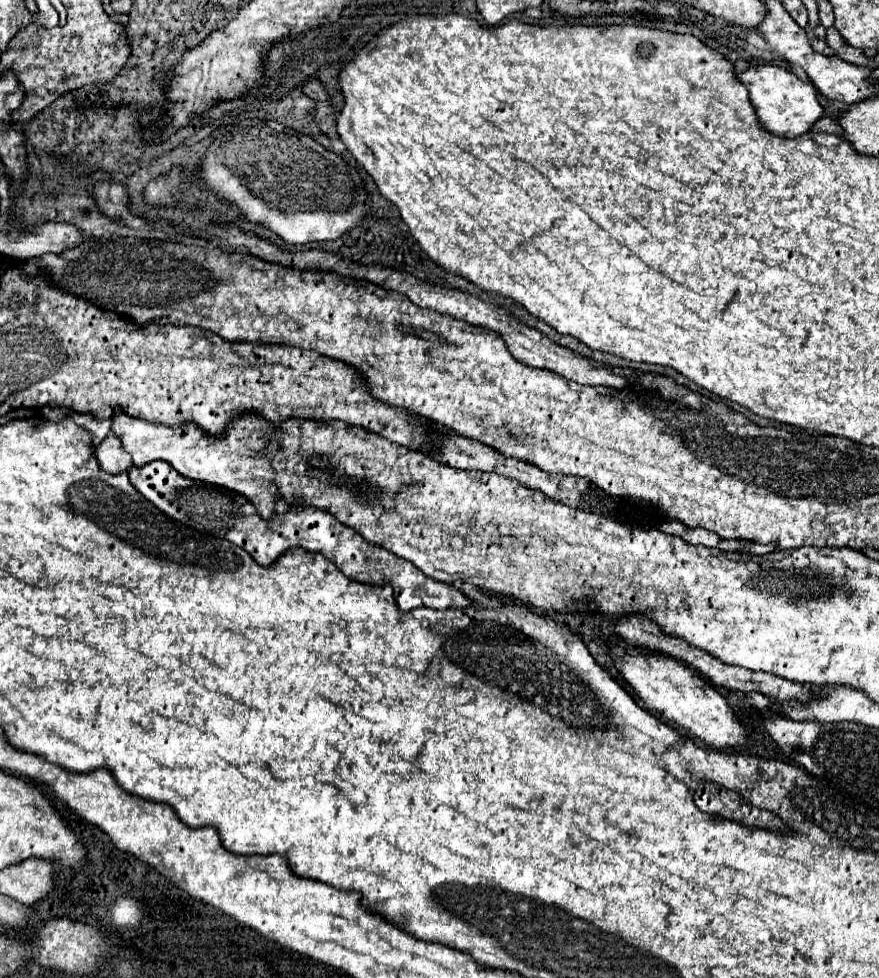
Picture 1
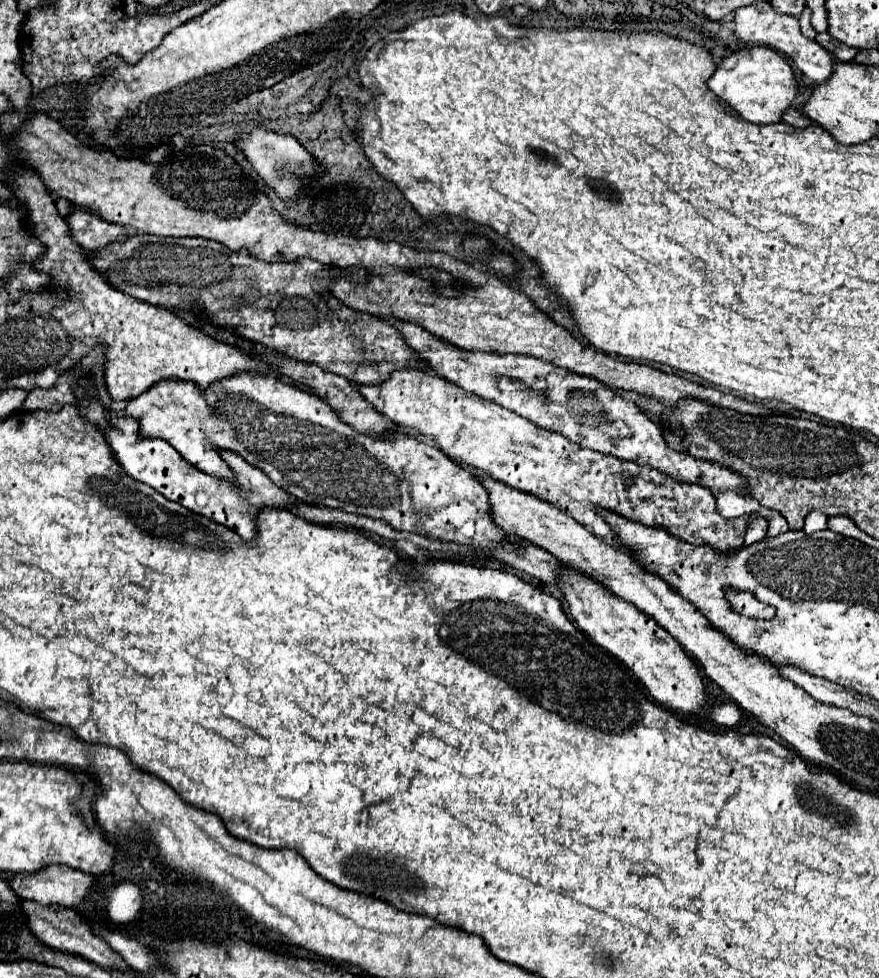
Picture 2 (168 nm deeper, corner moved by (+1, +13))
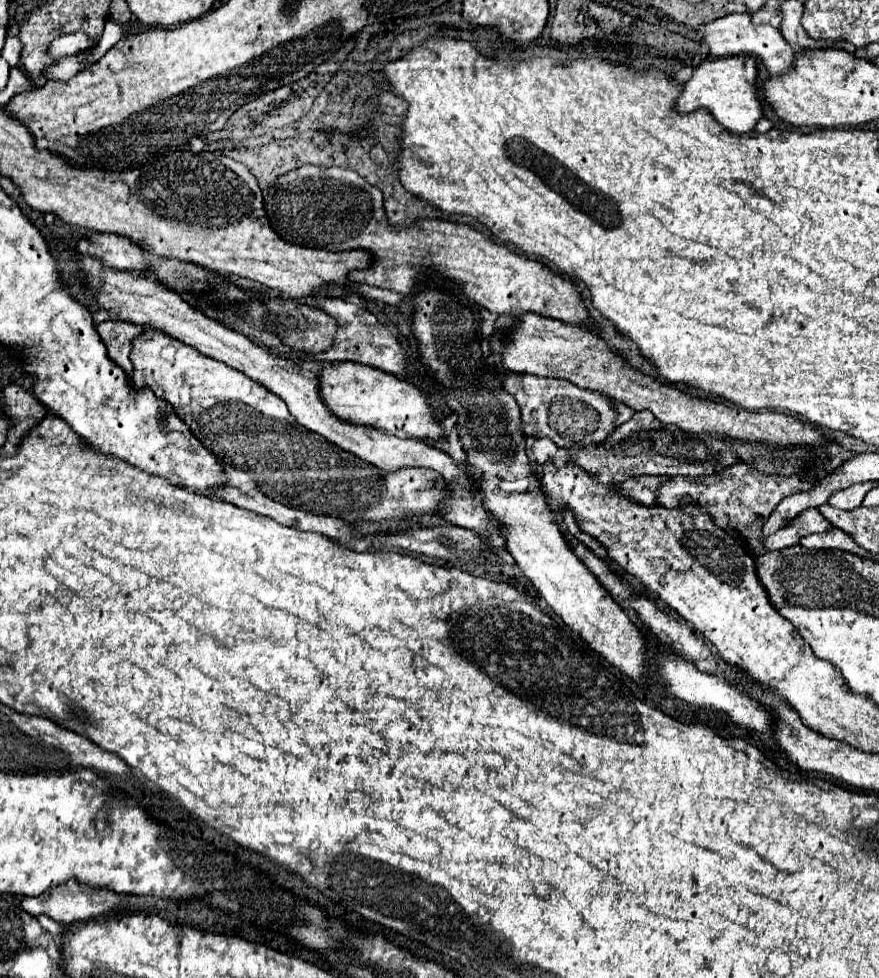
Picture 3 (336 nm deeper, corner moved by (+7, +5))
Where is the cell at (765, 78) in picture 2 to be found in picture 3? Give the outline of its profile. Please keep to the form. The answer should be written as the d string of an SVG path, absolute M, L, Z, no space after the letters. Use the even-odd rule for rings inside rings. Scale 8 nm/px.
M727 56L717 60L707 60L697 66L693 78L685 82L681 96L677 98L679 112L691 112L697 108L707 108L719 124L737 134L753 132L763 116L763 106L757 94L757 64L751 56Z

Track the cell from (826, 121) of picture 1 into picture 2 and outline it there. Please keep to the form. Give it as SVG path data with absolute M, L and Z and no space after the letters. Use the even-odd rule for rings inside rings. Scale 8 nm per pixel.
M789 108L789 110L783 114L783 122L789 124L789 126L795 126L795 128L799 128L799 126L809 126L809 124L811 124L811 120L809 120L807 116L803 116L799 110L793 110L793 108Z

